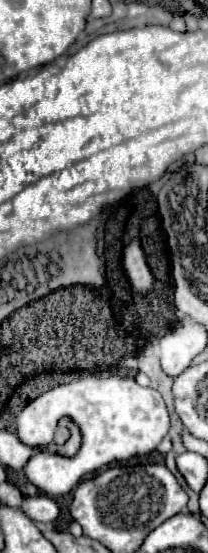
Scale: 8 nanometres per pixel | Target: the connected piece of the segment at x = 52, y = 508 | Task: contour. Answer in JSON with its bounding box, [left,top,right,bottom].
[21,495,59,523]

